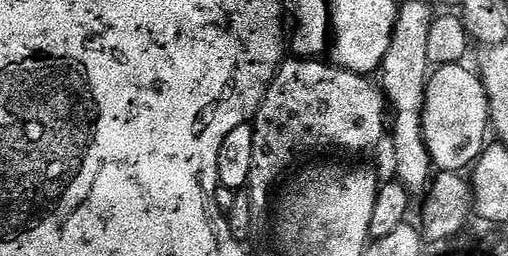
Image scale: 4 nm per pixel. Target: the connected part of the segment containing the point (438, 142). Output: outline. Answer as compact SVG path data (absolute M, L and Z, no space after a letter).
M468 65L438 66L429 75L429 86L425 89L425 108L421 114L421 127L425 133L425 146L429 149L436 169L441 172L461 172L464 166L472 167L487 146L485 133L491 123L489 97L485 83L476 73L468 70Z

